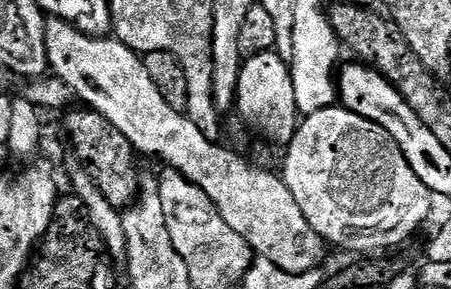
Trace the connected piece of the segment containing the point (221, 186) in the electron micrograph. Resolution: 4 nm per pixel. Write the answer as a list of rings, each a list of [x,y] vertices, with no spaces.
[[[49,17],[46,20],[45,38],[52,76],[60,84],[62,81],[81,100],[78,102],[103,115],[103,119],[115,123],[115,127],[119,127],[119,131],[127,135],[127,139],[138,154],[146,153],[149,157],[158,157],[159,160],[166,161],[164,164],[168,168],[176,169],[190,183],[198,185],[207,195],[207,199],[215,203],[227,227],[243,235],[243,239],[253,248],[257,257],[270,260],[283,271],[291,273],[311,271],[322,264],[320,261],[325,257],[327,243],[313,230],[311,223],[307,223],[303,211],[299,211],[299,203],[295,203],[295,195],[291,195],[284,180],[278,174],[276,177],[275,174],[252,165],[252,160],[233,153],[224,144],[207,139],[207,135],[203,135],[203,131],[199,131],[199,127],[191,123],[189,116],[175,111],[175,107],[171,107],[171,103],[167,103],[167,99],[159,95],[159,87],[152,82],[145,60],[140,54],[112,36],[89,37],[85,33],[80,33],[73,25],[68,25],[66,21],[61,21],[57,17]]]

